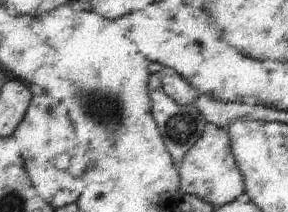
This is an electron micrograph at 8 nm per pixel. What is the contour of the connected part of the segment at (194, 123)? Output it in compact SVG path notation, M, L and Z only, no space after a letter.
M152 75L148 84L151 114L172 161L176 166L186 152L199 140L207 121L193 105L178 105L162 89L158 76Z

